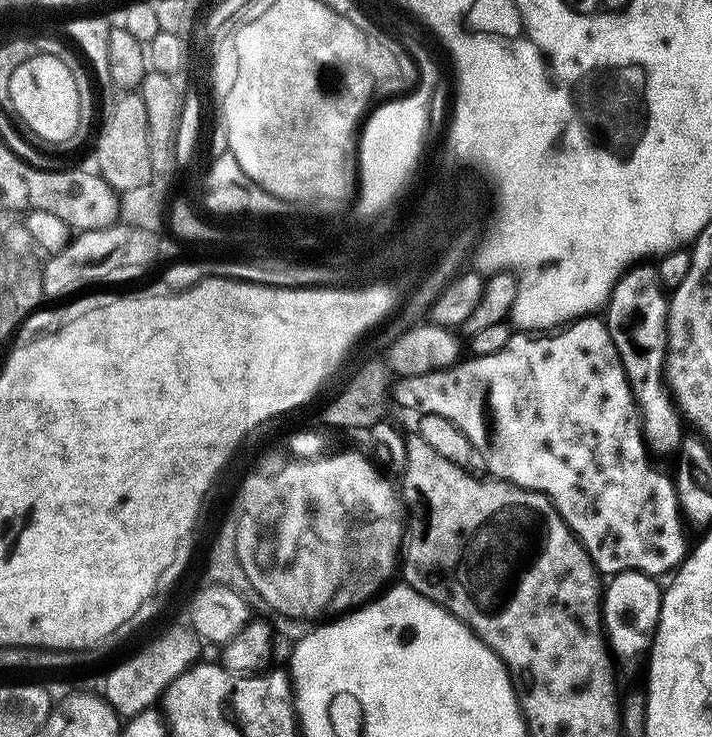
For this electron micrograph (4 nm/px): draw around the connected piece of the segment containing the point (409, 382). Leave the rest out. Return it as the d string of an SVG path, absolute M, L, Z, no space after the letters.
M595 315L585 316L579 320L572 321L571 324L561 327L559 330L553 331L551 334L529 334L527 332L517 331L512 335L511 338L506 342L506 346L502 346L502 350L498 350L496 354L486 354L485 356L474 356L469 355L465 358L460 358L456 361L455 364L451 364L445 368L433 368L431 371L418 374L417 376L411 375L401 375L399 377L397 384L395 381L394 387L391 389L390 396L391 399L396 399L400 402L401 406L404 408L417 408L417 413L425 414L425 415L436 415L442 416L446 418L451 424L458 429L459 432L464 435L468 439L468 443L472 445L473 449L478 453L480 452L480 456L484 459L484 464L489 468L491 475L500 480L509 480L512 484L518 484L523 486L523 488L530 488L535 492L545 492L549 498L552 499L552 505L556 507L560 511L560 516L564 519L565 522L572 528L572 531L576 533L578 539L584 544L584 548L586 551L592 555L592 560L595 561L597 569L601 573L604 574L615 574L618 572L637 572L639 570L647 573L648 576L654 576L657 578L663 577L663 572L671 573L673 570L680 567L680 563L684 561L686 553L689 551L690 544L687 544L684 541L684 532L680 529L680 524L682 525L682 513L680 510L679 503L676 499L676 485L673 483L671 479L668 480L663 476L660 472L655 472L652 469L652 464L648 461L648 456L650 457L649 449L646 447L646 441L642 435L642 421L640 419L640 410L636 407L636 400L632 397L632 391L630 390L630 386L628 385L628 379L626 378L626 374L624 373L624 367L622 366L622 362L620 361L620 355L618 354L618 350L614 346L614 342L610 338L610 334L608 333L607 323L603 319L597 318Z

